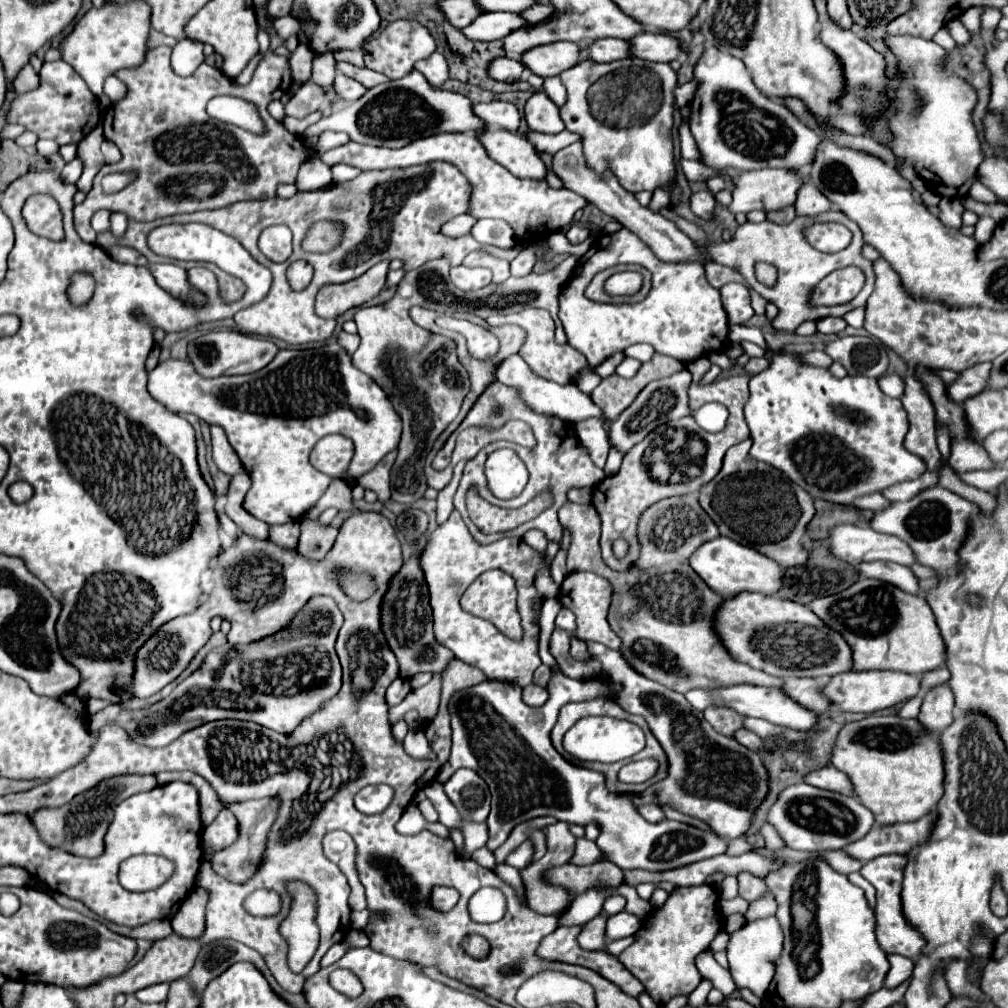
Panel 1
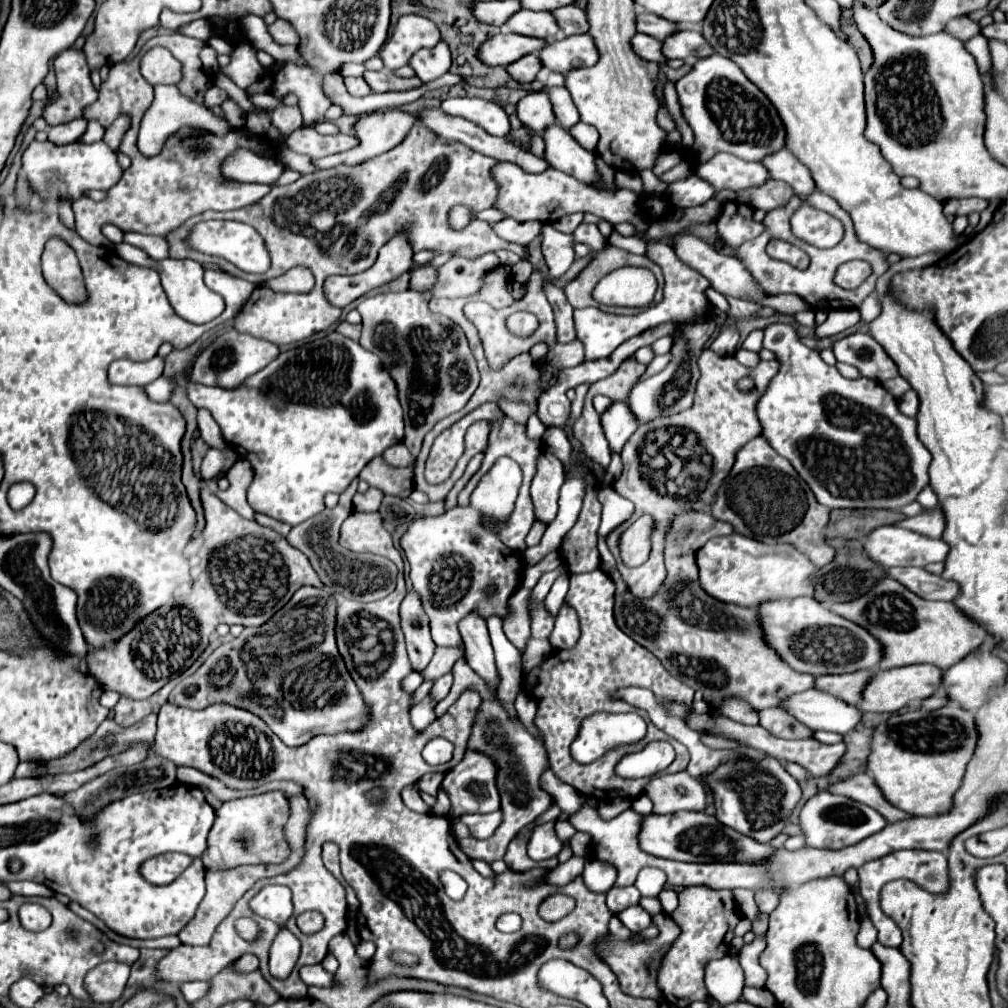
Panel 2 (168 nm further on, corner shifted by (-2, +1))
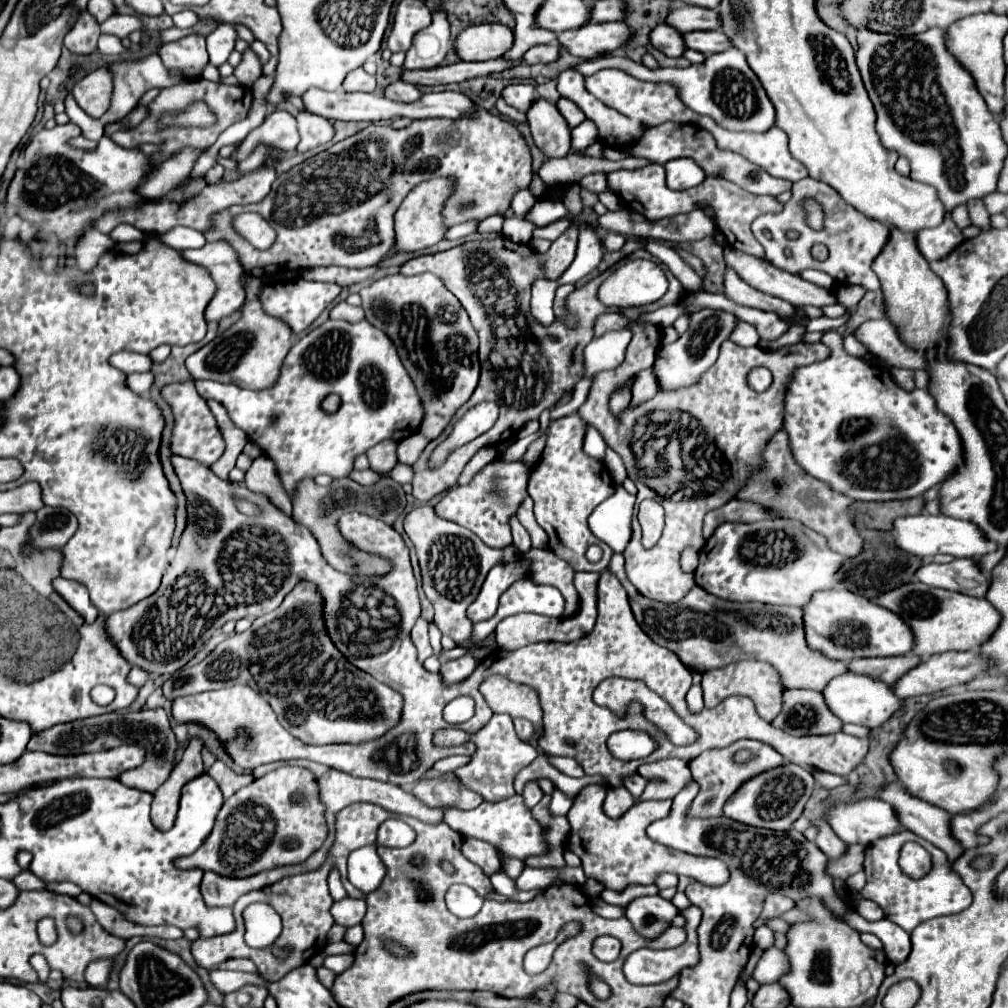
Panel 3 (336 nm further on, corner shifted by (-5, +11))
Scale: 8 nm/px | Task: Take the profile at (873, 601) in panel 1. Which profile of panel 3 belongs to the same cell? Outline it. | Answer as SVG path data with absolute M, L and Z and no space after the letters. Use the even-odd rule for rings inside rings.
M910 581L882 593L874 597L874 603L894 611L906 625L910 625L914 635L912 653L922 659L944 651L974 651L978 645L982 645L982 641L986 641L986 637L990 637L990 633L994 633L994 627L998 627L998 611L994 611L986 599L934 589L922 585L920 581Z

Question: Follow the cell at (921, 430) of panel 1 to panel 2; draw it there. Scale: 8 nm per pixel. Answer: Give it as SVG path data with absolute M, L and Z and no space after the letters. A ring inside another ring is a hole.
M909 389L901 399L899 399L899 409L909 415L909 417L917 417L917 411L919 411L919 399L917 399L917 393L913 389Z

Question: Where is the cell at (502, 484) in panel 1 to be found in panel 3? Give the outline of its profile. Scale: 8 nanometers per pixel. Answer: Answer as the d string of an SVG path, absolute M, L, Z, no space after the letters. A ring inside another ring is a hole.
M430 503L416 507L406 515L404 531L416 547L416 555L422 569L422 587L426 597L434 605L434 623L440 629L440 633L452 637L457 646L467 649L476 645L482 647L495 645L495 632L482 640L481 644L475 644L471 640L472 621L466 617L466 607L478 595L478 589L486 579L488 571L498 563L500 565L506 563L508 557L510 561L518 561L520 557L518 551L512 545L502 549L492 549L484 545L472 531L466 531L458 523L438 517Z

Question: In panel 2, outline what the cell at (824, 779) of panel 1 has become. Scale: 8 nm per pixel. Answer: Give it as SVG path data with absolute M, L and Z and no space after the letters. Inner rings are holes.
M859 773L859 775L853 775L853 779L845 779L841 783L835 783L829 787L829 791L835 795L843 795L847 799L853 799L853 801L859 801L863 805L873 807L875 811L879 811L887 819L887 823L897 823L901 819L913 817L905 811L899 811L891 803L887 803L887 799L879 791L877 783L867 773Z

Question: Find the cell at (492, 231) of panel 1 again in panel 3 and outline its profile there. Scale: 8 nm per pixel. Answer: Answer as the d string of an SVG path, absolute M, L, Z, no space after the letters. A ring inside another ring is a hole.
M538 199L534 207L524 215L524 219L534 221L536 227L546 227L562 217L568 217L568 211L562 205L562 201L546 201L546 199Z

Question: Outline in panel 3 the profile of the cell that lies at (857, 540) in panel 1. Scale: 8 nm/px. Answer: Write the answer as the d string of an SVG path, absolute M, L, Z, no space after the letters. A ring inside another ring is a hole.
M920 513L914 517L900 517L892 523L892 537L894 537L894 545L910 555L916 555L920 559L924 557L932 557L936 553L948 553L952 557L980 557L984 553L990 553L996 549L994 543L986 541L986 537L982 535L982 531L970 523L970 521L962 521L962 519L952 519L952 517L944 517L944 515L928 515L928 513Z

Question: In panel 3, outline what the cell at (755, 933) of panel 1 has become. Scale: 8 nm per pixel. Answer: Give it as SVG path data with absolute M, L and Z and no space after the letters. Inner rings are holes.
M768 947L768 949L762 953L760 961L756 963L752 977L754 977L758 983L762 983L762 985L764 985L764 983L776 983L778 977L780 977L782 973L786 973L786 969L788 969L788 965L786 965L786 955L784 955L780 949L776 949L776 947Z

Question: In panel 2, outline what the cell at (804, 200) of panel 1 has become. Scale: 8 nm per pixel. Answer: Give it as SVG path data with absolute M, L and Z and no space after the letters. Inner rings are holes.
M775 151L775 155L769 155L767 159L761 159L763 167L771 171L771 179L781 179L793 187L801 199L805 199L809 193L815 191L815 183L807 171L805 165L801 165L789 151Z

